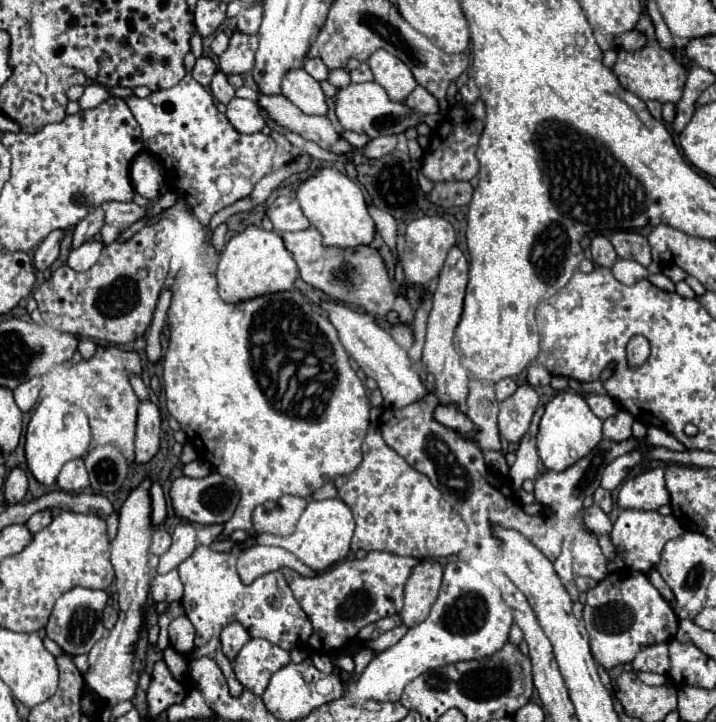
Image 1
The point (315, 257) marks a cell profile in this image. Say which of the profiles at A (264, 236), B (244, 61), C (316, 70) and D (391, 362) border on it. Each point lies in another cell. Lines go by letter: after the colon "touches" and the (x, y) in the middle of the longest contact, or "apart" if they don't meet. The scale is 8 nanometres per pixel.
A: touches (292, 256)
B: apart
C: apart
D: touches (361, 310)

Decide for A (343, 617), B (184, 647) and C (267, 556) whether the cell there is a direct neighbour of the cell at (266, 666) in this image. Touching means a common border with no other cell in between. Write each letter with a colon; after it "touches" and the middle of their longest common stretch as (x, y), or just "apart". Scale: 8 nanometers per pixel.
A: apart
B: apart
C: apart

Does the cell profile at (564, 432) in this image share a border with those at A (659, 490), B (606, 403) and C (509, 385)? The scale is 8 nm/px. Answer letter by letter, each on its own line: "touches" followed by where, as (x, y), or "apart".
A: apart
B: touches (591, 410)
C: apart

